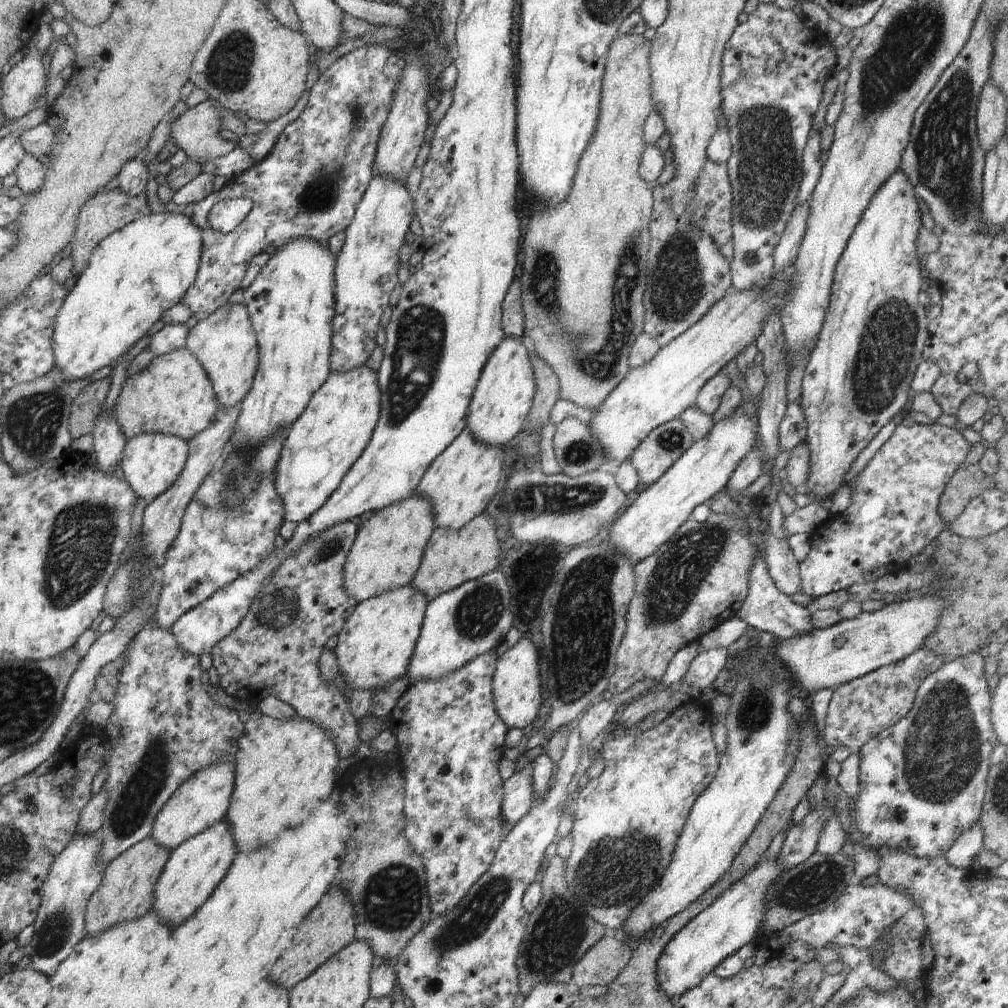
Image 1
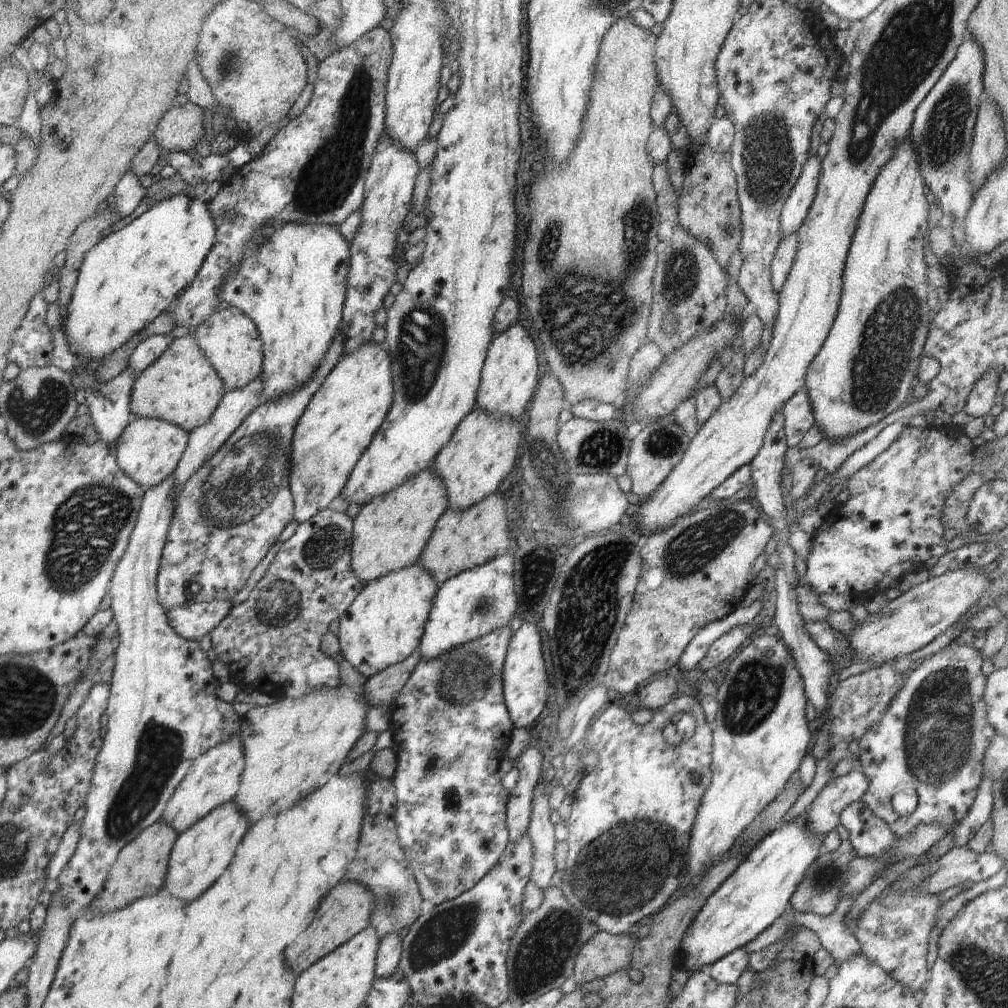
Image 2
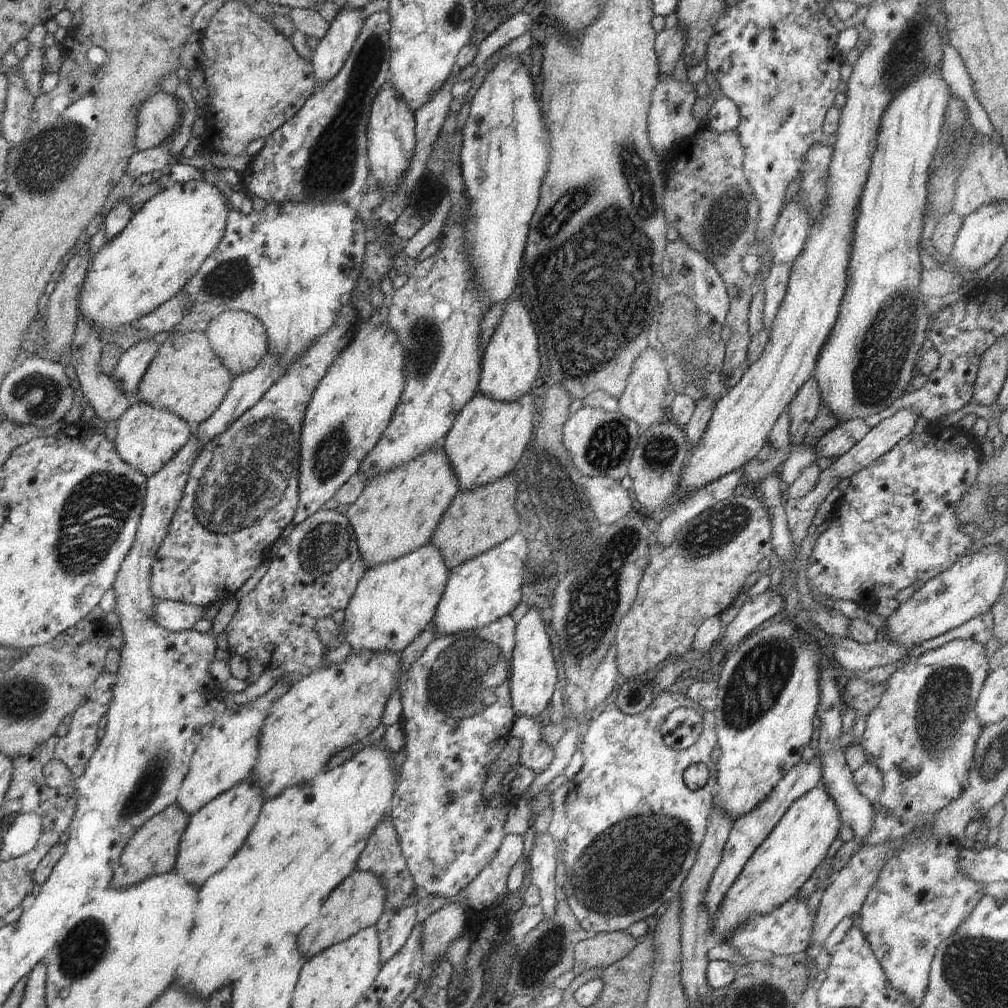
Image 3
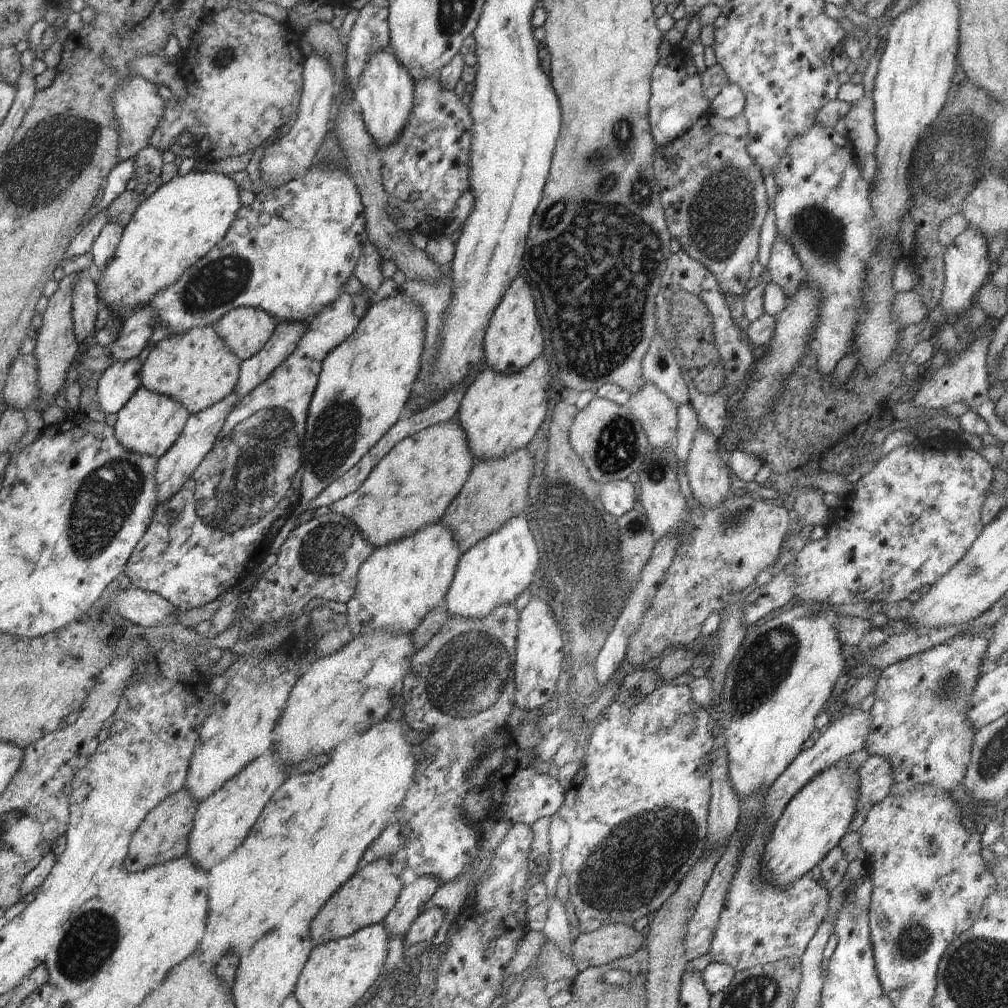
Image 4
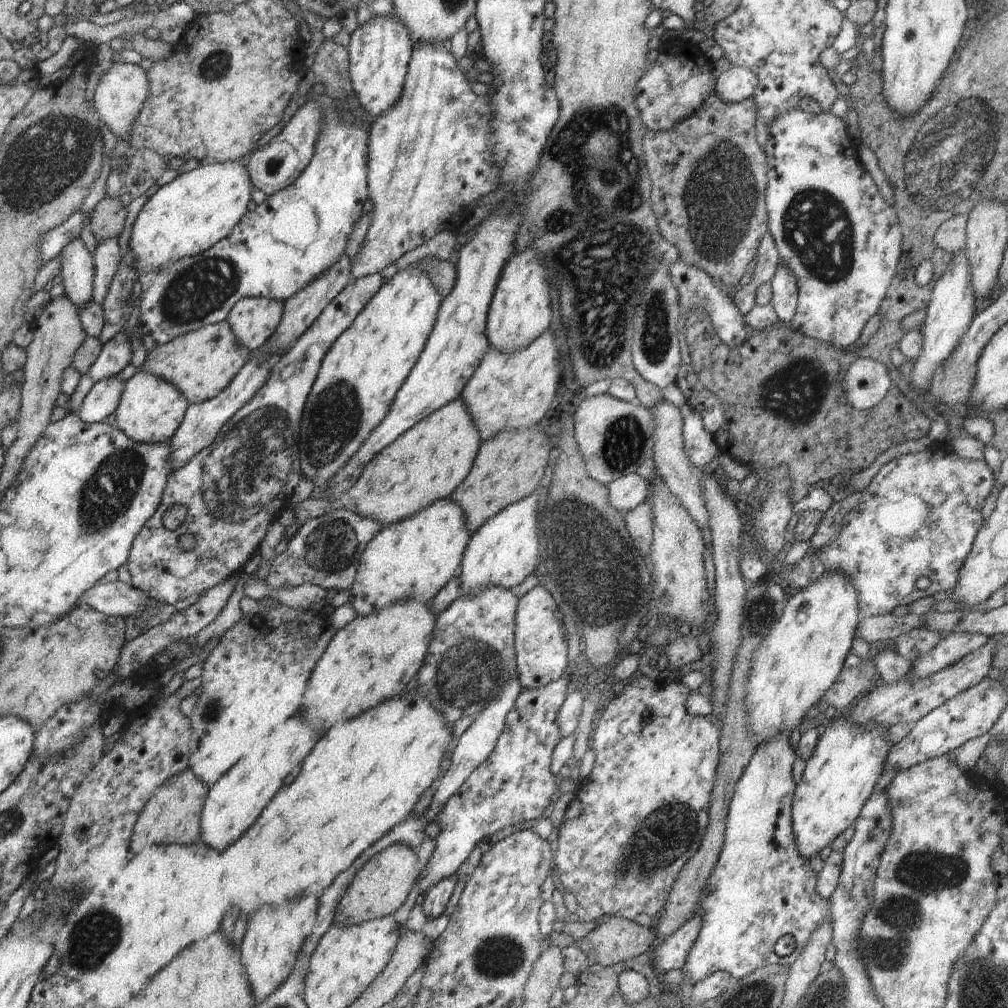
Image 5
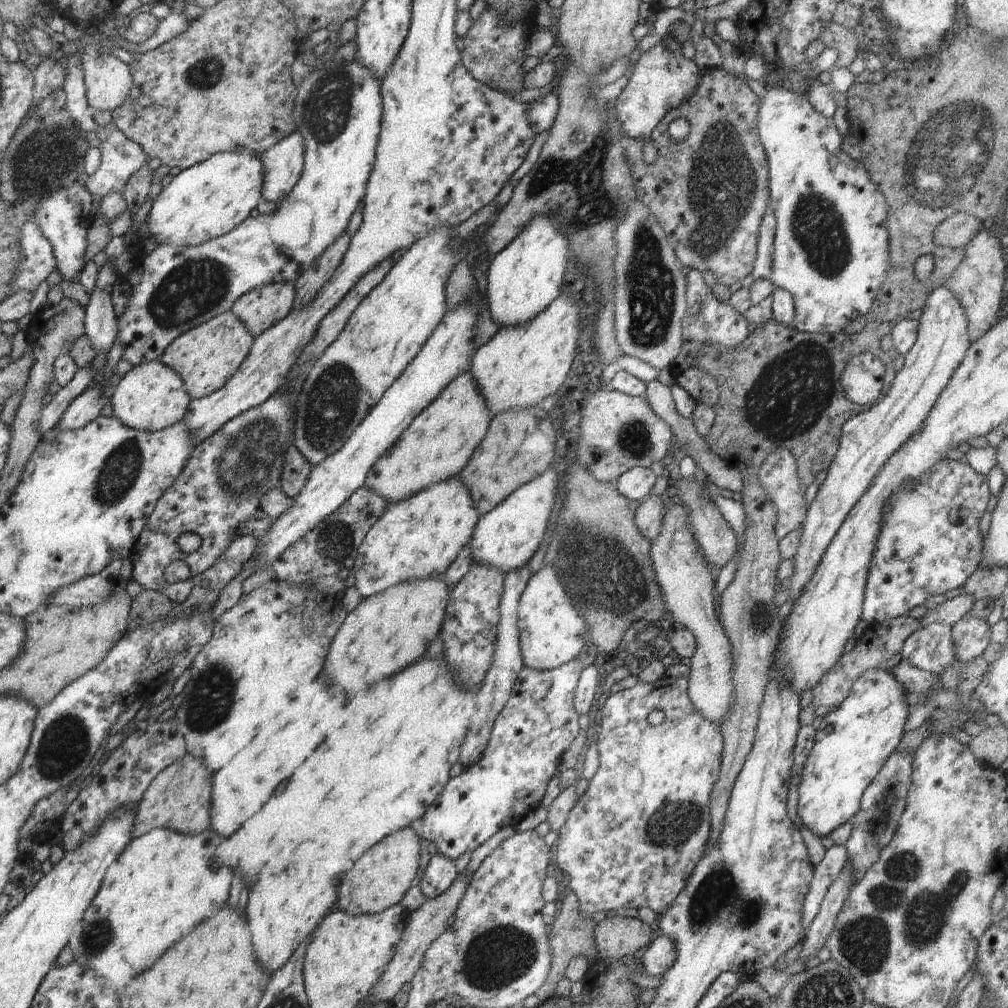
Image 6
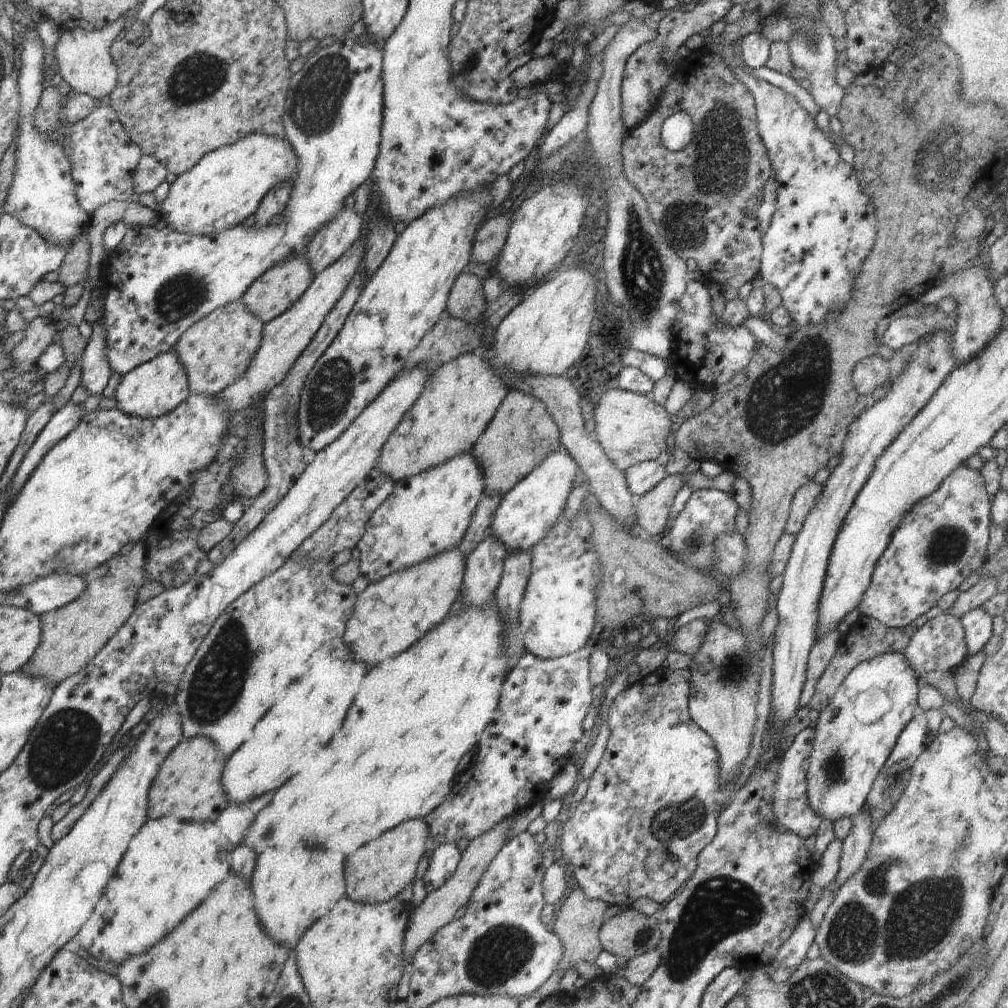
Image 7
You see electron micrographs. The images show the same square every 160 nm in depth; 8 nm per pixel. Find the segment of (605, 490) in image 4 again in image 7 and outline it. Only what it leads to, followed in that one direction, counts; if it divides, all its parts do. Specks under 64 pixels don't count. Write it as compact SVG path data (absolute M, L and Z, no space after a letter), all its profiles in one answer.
M655 460L645 461L625 471L630 492L634 495L647 494L652 488L667 477L665 466Z

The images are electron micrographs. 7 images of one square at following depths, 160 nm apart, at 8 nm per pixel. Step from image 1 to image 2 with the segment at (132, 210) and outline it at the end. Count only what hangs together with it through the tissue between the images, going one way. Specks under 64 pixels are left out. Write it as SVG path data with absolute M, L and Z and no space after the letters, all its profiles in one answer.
M110 206L106 212L100 212L82 221L71 236L71 241L67 244L65 264L57 276L60 287L57 300L60 304L61 322L66 316L85 254L106 238L111 232L110 228L120 219L122 218L115 208Z

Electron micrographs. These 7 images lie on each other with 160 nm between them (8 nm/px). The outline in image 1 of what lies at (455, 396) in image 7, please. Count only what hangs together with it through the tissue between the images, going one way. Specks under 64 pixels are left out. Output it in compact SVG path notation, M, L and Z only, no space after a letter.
M415 493L374 512L372 518L358 528L344 566L344 588L356 603L412 583L426 544L436 529L434 520L432 502Z

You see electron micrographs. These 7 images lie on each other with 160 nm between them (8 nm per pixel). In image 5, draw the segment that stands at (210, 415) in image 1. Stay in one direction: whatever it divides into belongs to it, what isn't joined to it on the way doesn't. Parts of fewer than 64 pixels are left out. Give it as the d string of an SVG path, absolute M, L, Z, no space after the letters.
M222 321L154 347L154 350L148 352L141 370L172 384L183 394L189 405L195 405L218 396L247 363L251 353L239 342L230 325Z

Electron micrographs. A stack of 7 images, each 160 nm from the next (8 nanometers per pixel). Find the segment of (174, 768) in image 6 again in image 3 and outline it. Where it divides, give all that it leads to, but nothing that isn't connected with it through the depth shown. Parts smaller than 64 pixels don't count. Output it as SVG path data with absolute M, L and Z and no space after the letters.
M176 804L167 805L161 813L150 817L132 836L123 849L118 868L109 885L114 889L127 889L148 877L172 873L178 854L180 837L189 823L189 816Z

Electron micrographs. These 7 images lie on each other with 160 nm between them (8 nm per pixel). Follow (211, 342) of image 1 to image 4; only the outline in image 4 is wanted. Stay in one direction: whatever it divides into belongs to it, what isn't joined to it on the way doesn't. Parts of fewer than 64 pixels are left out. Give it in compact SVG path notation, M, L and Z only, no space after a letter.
M242 306L230 310L211 326L227 342L230 350L240 360L246 361L270 341L277 324L272 314L260 308Z

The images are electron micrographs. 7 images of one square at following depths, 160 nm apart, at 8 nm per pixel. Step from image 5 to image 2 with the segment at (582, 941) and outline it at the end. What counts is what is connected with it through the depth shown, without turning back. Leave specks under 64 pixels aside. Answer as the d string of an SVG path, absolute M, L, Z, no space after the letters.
M598 931L585 942L575 960L572 980L577 985L588 986L596 979L606 978L617 970L626 969L635 945L632 934L613 935Z

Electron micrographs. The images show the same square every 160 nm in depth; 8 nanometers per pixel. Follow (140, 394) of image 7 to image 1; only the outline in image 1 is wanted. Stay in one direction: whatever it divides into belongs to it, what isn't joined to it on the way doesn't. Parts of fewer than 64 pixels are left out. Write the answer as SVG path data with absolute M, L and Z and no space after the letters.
M142 432L142 434L125 442L120 466L122 466L124 476L137 497L156 499L169 490L180 476L180 472L186 464L188 453L187 441L178 438L178 436Z

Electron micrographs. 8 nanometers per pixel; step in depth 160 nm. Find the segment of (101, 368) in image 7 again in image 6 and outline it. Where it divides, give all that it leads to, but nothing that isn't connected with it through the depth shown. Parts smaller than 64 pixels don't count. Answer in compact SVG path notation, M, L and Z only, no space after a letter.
M117 237L106 246L106 262L98 270L94 292L85 307L85 335L96 354L110 352L117 335L117 315L111 302L111 291L115 284L113 255L124 251L123 237Z

